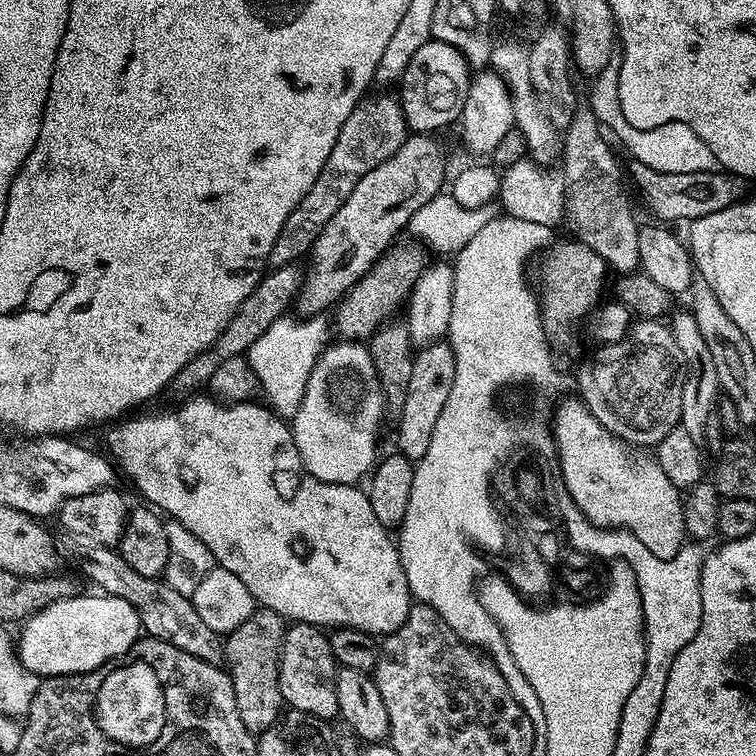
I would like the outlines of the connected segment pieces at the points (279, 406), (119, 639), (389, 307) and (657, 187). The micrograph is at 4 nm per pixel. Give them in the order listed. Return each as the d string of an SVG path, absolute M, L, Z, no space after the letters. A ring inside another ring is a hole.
M323 315L311 316L309 318L290 318L291 316L283 316L254 342L252 347L248 348L246 359L251 367L252 373L255 374L257 385L261 393L268 398L267 403L273 412L284 420L290 420L294 413L297 412L298 406L301 404L302 398L305 396L306 382L309 380L310 370L316 365L316 360L323 352L327 345L328 328L330 332L330 324L324 320Z
M83 594L74 598L66 598L46 606L40 612L35 612L27 620L23 621L20 632L20 648L18 644L18 657L20 663L36 678L47 678L50 676L79 676L82 672L94 672L103 669L107 660L115 656L126 657L141 639L142 629L140 619L126 602L117 596L107 594Z
M400 244L388 249L383 256L377 260L375 266L358 281L352 289L335 305L336 324L334 320L334 328L341 332L343 339L348 342L364 342L371 338L381 326L387 324L389 320L397 315L396 312L405 307L408 295L412 292L412 287L418 282L418 278L423 274L426 267L426 255L423 247L412 244Z
M633 159L631 163L630 176L640 188L651 212L662 219L659 221L668 224L674 220L691 222L705 217L706 214L717 213L731 204L739 203L747 193L748 182L743 176L723 170L704 173L664 173L646 166L638 159Z

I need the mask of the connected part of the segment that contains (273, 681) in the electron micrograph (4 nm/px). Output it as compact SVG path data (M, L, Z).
M257 607L256 611L250 614L250 618L246 618L246 622L242 622L242 626L227 633L226 639L223 641L224 664L234 686L234 702L238 702L238 714L242 714L242 722L246 725L246 730L250 730L253 734L277 727L282 716L280 708L285 707L280 693L280 651L284 648L285 631L286 621L283 616L269 608Z

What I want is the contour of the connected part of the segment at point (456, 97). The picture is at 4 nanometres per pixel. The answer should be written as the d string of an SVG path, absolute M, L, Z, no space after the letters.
M430 39L410 58L403 76L398 81L398 99L404 107L409 133L436 134L447 124L455 125L462 114L470 83L468 59L454 46L441 40Z

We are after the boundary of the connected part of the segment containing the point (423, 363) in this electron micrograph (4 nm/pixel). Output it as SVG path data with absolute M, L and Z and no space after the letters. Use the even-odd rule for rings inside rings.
M447 342L425 344L412 357L410 382L406 386L406 394L402 406L398 410L400 421L396 424L396 444L399 455L410 461L418 461L424 457L430 447L430 437L434 435L434 425L442 414L442 406L446 406L446 398L450 398L450 386L454 386L454 362L456 355Z

